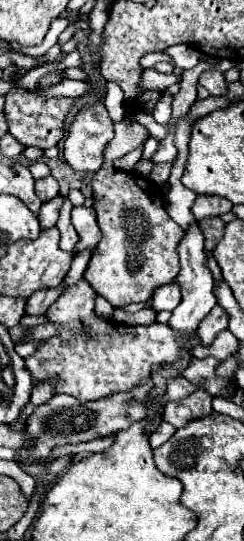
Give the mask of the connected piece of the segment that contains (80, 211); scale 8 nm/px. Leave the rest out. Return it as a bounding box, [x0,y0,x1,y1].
[72,206,102,254]

